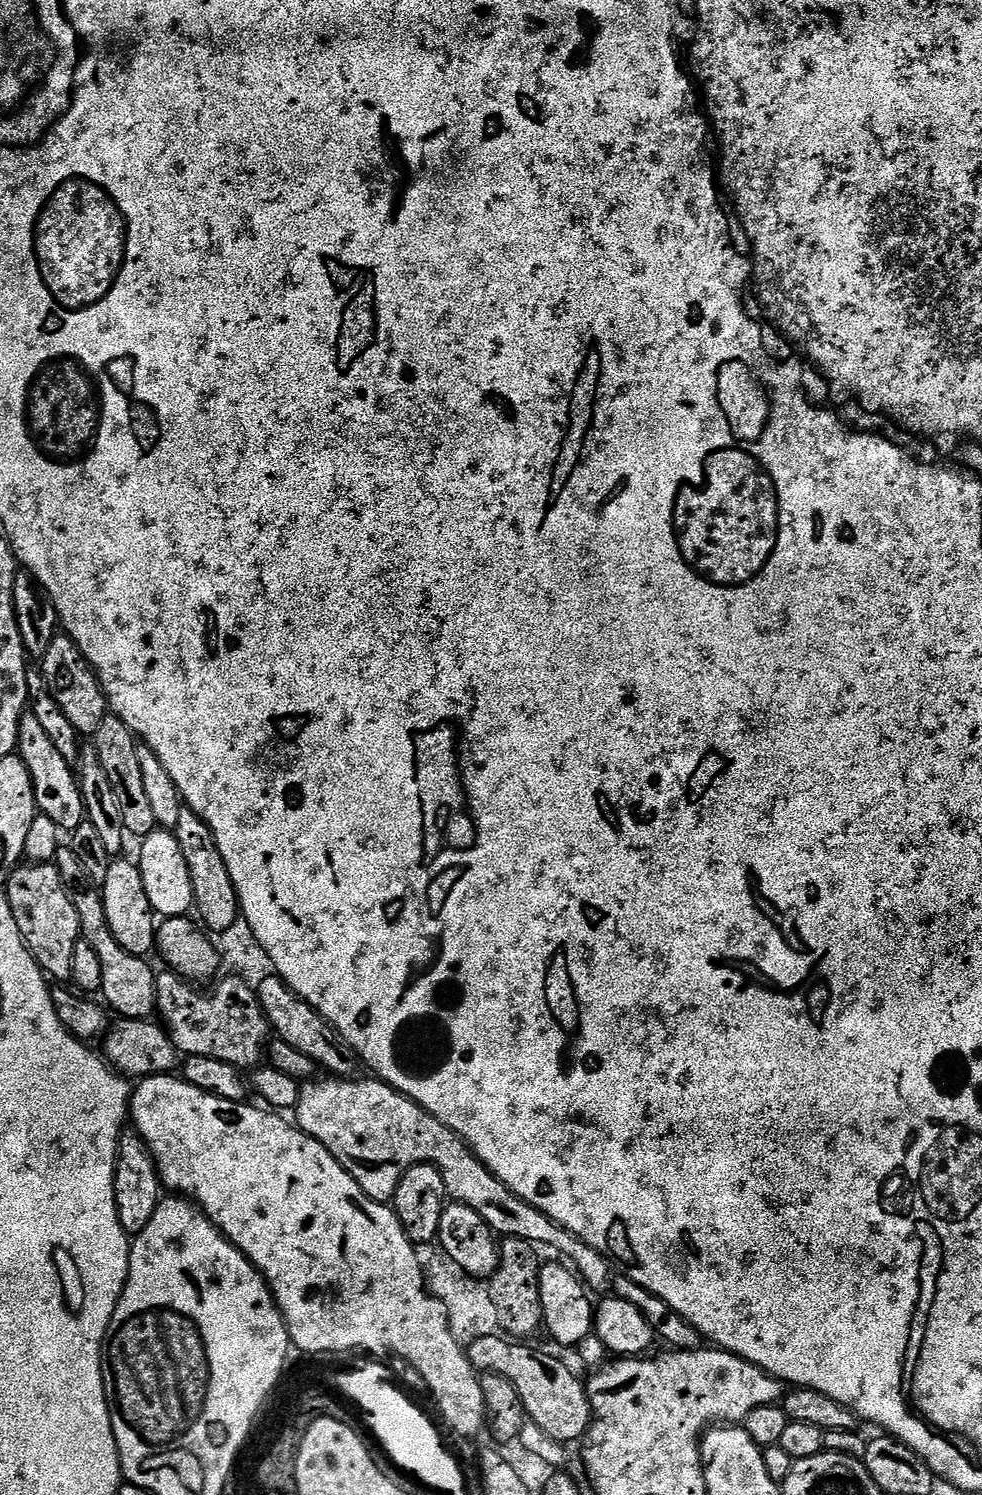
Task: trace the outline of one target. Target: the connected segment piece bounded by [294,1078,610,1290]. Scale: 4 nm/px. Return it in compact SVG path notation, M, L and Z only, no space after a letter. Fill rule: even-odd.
M313 1078L300 1089L300 1097L296 1102L294 1115L295 1123L300 1131L310 1138L317 1140L332 1157L346 1169L350 1178L358 1182L364 1195L371 1200L381 1202L391 1201L396 1183L402 1178L402 1174L410 1166L415 1164L433 1164L440 1171L444 1179L444 1187L447 1195L457 1204L470 1206L470 1210L477 1212L479 1216L492 1227L493 1233L500 1238L514 1240L527 1240L533 1246L545 1244L556 1252L561 1252L563 1259L578 1273L581 1280L589 1289L609 1287L608 1271L610 1265L608 1259L598 1254L594 1249L586 1246L575 1236L571 1236L564 1228L558 1226L550 1218L538 1211L534 1206L522 1202L522 1198L508 1189L505 1184L498 1182L494 1174L480 1159L469 1150L468 1144L461 1136L454 1134L438 1118L434 1118L422 1106L418 1106L410 1098L403 1096L398 1090L394 1090L389 1084L383 1084L381 1080L367 1078L368 1080L356 1080L357 1078Z

